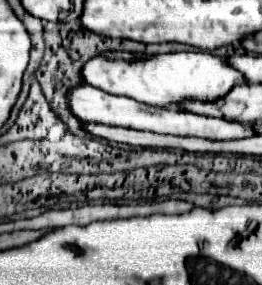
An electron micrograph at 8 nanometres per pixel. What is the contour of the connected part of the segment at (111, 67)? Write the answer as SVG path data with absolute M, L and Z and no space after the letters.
M172 52L132 62L96 56L84 66L84 82L108 94L128 96L148 106L178 108L186 100L216 102L224 98L236 84L246 84L246 78L220 56L208 52Z

